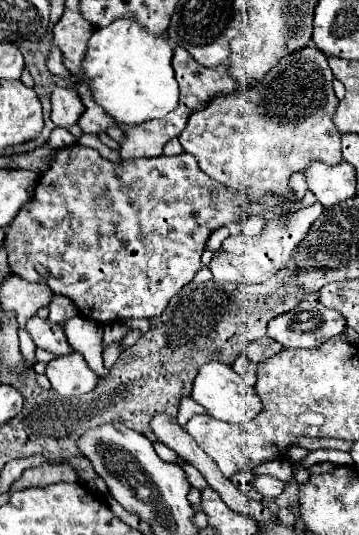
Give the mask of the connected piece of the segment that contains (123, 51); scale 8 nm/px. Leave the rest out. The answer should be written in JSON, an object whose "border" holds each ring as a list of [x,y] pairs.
{"border":[[[118,18],[106,28],[98,28],[88,40],[88,54],[82,62],[92,84],[96,102],[124,124],[142,124],[164,118],[178,104],[178,82],[172,68],[172,46],[168,36],[152,36],[142,24],[130,18]]]}

